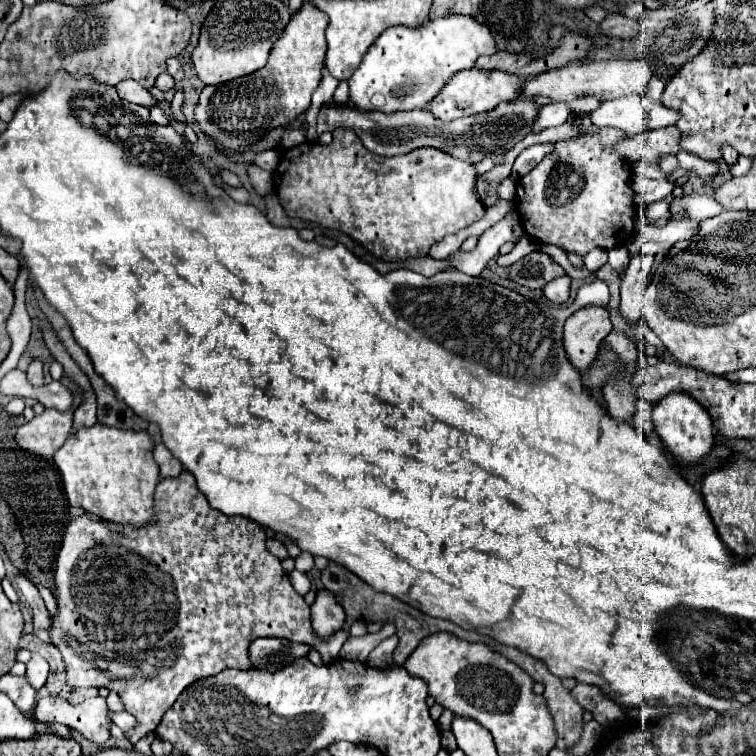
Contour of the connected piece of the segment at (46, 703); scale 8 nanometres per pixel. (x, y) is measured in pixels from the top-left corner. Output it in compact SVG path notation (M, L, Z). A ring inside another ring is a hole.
M45 696L35 704L35 718L39 722L64 724L99 746L109 740L111 720L107 712L109 708L101 696L89 698L81 704L71 704L59 696Z

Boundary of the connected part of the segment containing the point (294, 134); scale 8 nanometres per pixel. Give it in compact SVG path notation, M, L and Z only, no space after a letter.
M285 128L285 134L281 138L283 142L283 148L291 148L291 146L297 146L301 142L305 142L305 134L301 128Z

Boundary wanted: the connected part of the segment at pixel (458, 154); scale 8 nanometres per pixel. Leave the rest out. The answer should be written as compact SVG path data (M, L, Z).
M519 98L509 104L499 104L495 110L467 116L451 122L443 122L437 116L431 116L427 110L409 110L409 112L395 112L395 114L381 114L381 112L363 112L357 108L347 106L323 106L319 112L317 134L333 132L335 128L351 128L363 142L363 146L379 156L397 156L413 152L415 148L439 148L449 156L459 160L467 160L471 164L481 162L483 158L499 158L509 152L525 134L531 132L531 124L537 116L537 104Z

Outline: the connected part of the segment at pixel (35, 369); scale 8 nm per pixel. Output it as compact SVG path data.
M33 358L29 368L27 368L27 378L33 386L43 386L45 380L43 380L43 362L39 358Z

